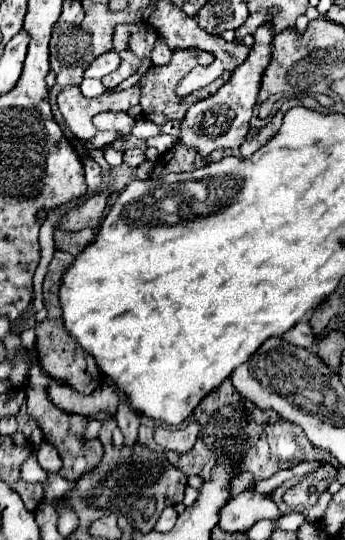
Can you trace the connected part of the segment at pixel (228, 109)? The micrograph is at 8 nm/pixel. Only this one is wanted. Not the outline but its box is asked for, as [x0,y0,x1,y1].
[181,24,273,156]

